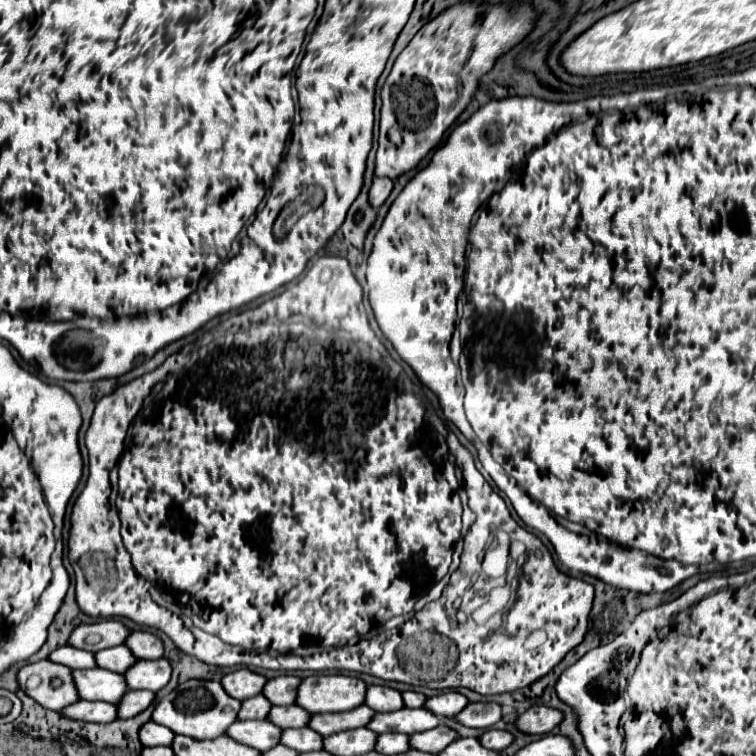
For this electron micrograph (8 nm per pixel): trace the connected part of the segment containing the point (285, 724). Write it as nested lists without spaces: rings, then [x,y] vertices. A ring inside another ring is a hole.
[[[288,705],[288,707],[272,707],[268,713],[268,721],[274,725],[280,725],[280,729],[290,729],[290,727],[304,727],[308,723],[310,715],[300,709],[298,705]]]

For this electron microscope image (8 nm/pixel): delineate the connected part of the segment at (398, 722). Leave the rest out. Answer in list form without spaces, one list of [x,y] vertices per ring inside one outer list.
[[[420,707],[420,709],[398,709],[392,713],[376,713],[376,717],[372,717],[372,721],[366,725],[368,729],[372,729],[374,733],[420,733],[420,731],[428,731],[432,727],[438,725],[436,715],[432,715],[428,709]]]

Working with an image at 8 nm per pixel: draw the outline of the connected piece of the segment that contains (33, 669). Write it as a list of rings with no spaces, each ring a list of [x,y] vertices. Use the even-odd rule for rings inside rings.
[[[44,659],[38,663],[24,665],[18,671],[16,679],[18,679],[18,687],[28,697],[38,701],[46,709],[58,711],[58,709],[64,709],[66,705],[72,705],[74,701],[78,701],[78,693],[76,693],[70,673],[72,671],[68,667]],[[54,679],[60,681],[58,687],[52,685]]]

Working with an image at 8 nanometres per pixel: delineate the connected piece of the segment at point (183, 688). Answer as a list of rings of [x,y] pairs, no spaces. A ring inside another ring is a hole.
[[[190,679],[170,691],[154,709],[152,721],[172,729],[176,735],[186,735],[192,739],[216,739],[226,733],[228,725],[236,721],[240,701],[226,695],[218,681]]]

